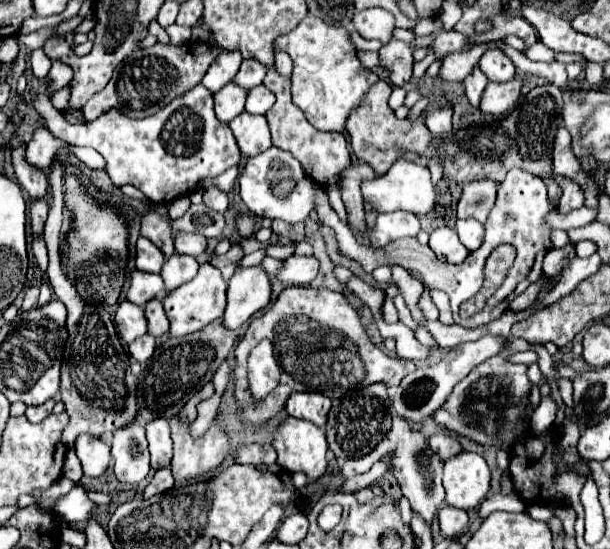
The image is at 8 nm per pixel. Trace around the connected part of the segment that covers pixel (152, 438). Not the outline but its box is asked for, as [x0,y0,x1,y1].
[146,418,172,468]

